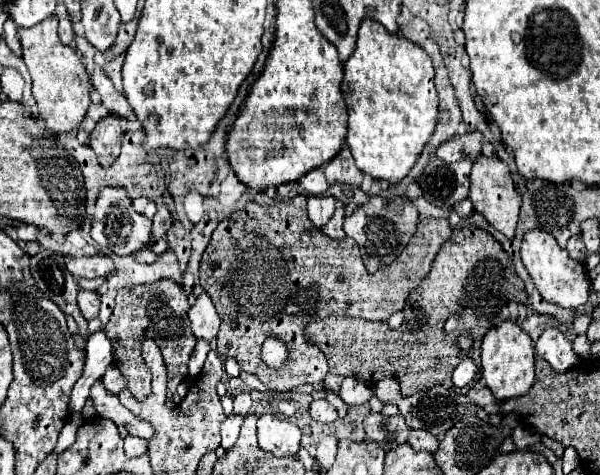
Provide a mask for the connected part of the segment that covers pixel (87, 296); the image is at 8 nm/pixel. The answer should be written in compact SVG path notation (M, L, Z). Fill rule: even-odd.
M79 289L77 305L79 305L81 315L83 315L85 319L93 319L93 317L97 317L97 311L99 311L99 295L97 295L95 291Z

